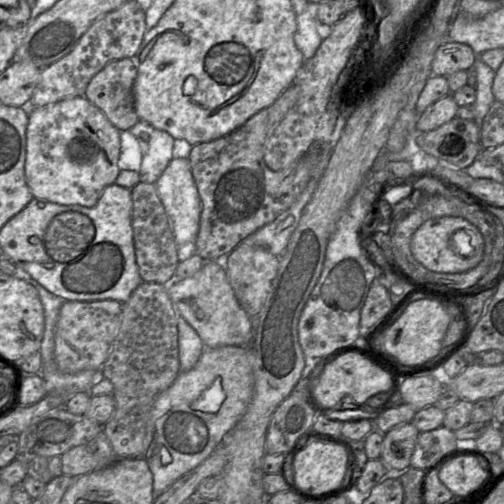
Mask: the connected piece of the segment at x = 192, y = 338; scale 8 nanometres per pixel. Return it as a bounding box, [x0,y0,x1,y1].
[177,311,205,372]

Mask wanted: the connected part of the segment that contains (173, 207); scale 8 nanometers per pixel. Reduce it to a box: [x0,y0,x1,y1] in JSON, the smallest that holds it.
[154,158,201,247]

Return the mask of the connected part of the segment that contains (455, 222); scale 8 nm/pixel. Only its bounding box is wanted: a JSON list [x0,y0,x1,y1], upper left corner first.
[410,216,484,273]

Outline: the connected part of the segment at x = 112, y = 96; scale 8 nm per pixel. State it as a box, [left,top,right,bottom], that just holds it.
[84,58,139,131]

